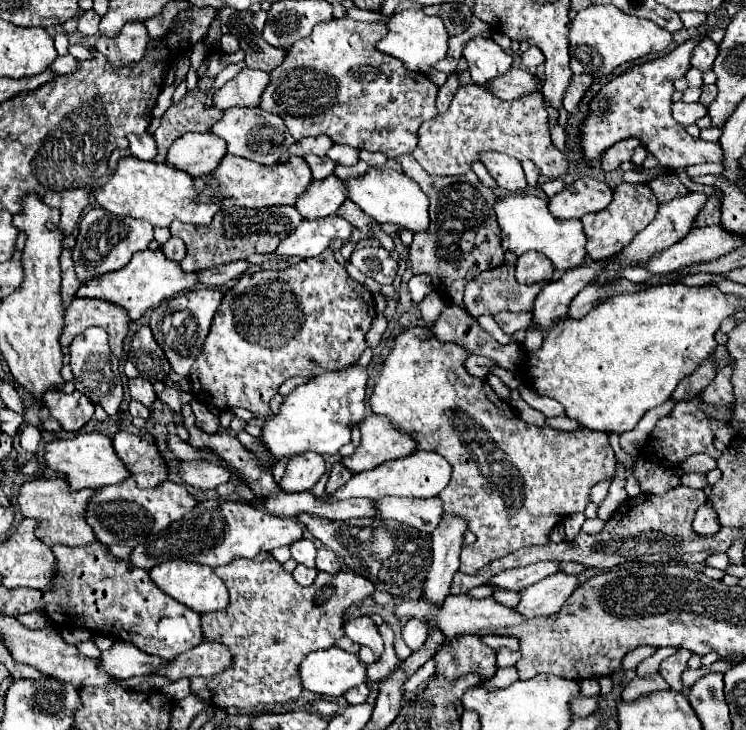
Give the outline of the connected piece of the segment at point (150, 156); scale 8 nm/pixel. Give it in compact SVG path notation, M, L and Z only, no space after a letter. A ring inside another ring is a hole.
M130 134L130 152L132 156L142 156L142 160L154 160L156 158L156 144L154 144L154 136L150 134Z

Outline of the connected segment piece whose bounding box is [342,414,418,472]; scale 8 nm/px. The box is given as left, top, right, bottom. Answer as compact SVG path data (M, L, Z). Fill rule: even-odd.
M372 414L360 422L362 442L356 452L348 458L342 458L344 466L352 472L364 472L376 468L378 464L394 458L402 458L416 450L418 442L410 434L402 434L390 426L388 418Z

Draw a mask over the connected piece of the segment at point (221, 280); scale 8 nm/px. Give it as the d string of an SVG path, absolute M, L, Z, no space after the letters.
M238 260L226 266L216 266L214 270L198 270L198 278L202 286L222 286L226 282L230 282L232 278L242 276L246 270L250 268L248 260Z

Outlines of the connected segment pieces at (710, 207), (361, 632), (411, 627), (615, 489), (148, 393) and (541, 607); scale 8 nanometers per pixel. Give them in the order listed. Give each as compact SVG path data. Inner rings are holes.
M708 198L706 206L702 208L702 212L698 214L698 220L696 220L696 226L710 226L710 224L716 224L720 222L720 210L718 210L718 198Z
M360 616L360 618L352 618L344 624L344 632L346 636L350 636L354 642L368 646L376 652L376 656L380 656L382 652L382 636L378 632L376 622L370 616Z
M408 620L408 622L404 622L402 638L408 644L408 648L418 650L418 646L422 646L422 642L426 642L426 624L420 622L420 620Z
M616 464L616 472L612 476L612 484L608 488L608 496L606 500L602 502L602 506L598 508L598 518L602 518L604 522L612 518L612 514L624 504L624 500L628 498L626 490L624 490L624 484L626 484L626 478L628 478L628 472L626 472L626 466L624 464Z
M134 378L128 382L128 388L130 388L130 394L134 400L142 402L150 412L154 410L154 402L156 402L156 394L152 390L152 384L144 378Z
M554 574L550 578L544 578L542 582L536 582L528 586L526 590L520 590L520 602L514 606L514 610L522 618L540 618L540 616L552 616L556 614L564 600L574 592L578 586L578 576L570 574Z

